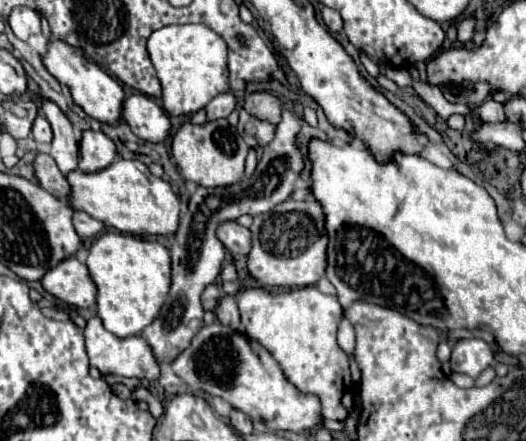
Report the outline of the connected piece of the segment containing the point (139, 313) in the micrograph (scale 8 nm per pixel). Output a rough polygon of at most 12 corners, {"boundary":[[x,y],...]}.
{"boundary":[[104,233],[88,249],[96,311],[140,335],[170,291],[170,251]]}

